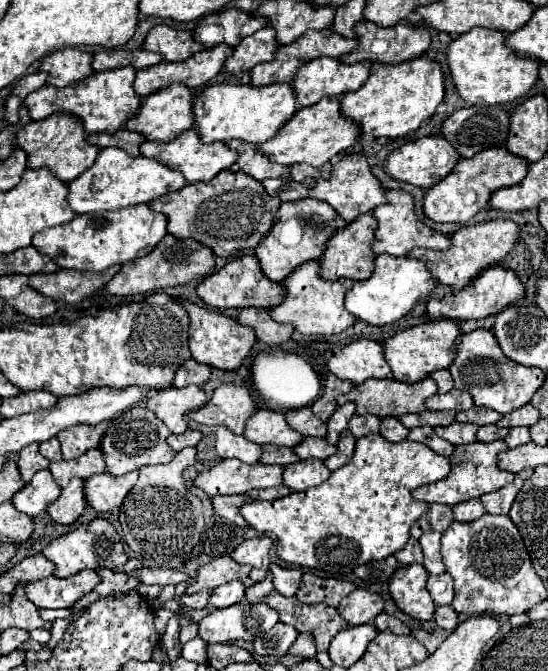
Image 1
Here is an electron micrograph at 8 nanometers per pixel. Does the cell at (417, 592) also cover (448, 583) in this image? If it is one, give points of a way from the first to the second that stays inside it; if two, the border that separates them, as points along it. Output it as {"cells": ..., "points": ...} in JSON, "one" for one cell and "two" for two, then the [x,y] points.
{"cells":"two","points":[[429,575],[427,587],[437,606]]}

